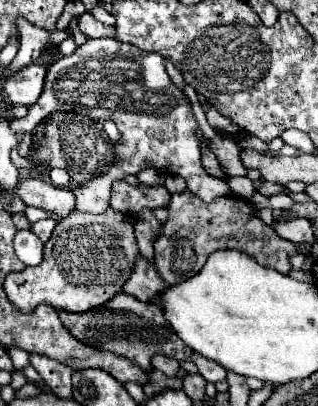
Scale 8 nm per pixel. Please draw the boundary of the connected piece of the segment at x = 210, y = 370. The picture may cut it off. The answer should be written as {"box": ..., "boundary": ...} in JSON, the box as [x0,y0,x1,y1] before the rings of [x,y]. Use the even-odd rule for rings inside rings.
{"box":[192,354,226,382],"boundary":[[[192,354],[192,362],[198,366],[198,374],[202,374],[206,378],[206,382],[224,382],[226,380],[226,370],[222,370],[222,366],[218,366],[216,362],[210,362],[198,354]]]}

